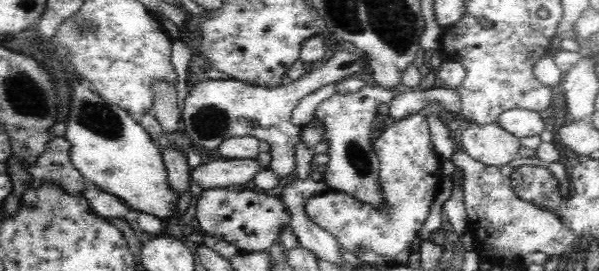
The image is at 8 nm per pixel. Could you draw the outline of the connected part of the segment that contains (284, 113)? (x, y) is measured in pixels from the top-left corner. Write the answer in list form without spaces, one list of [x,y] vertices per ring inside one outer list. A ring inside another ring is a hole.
[[[336,51],[329,61],[319,69],[307,70],[306,74],[290,85],[276,88],[253,86],[243,81],[230,79],[204,79],[190,87],[188,97],[184,99],[182,109],[182,125],[184,133],[194,146],[206,149],[217,149],[226,139],[249,136],[256,140],[266,141],[271,148],[271,164],[276,176],[291,177],[296,168],[296,147],[299,144],[301,126],[294,125],[290,119],[292,109],[298,105],[300,99],[318,91],[320,87],[355,77],[368,69],[366,57],[359,51]]]

